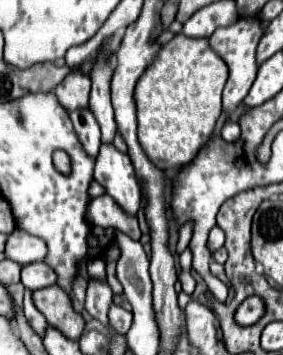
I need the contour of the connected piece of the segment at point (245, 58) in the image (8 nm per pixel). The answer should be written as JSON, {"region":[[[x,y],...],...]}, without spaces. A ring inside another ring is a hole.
{"region":[[[256,17],[254,19],[238,19],[230,27],[216,29],[214,35],[208,39],[210,47],[226,61],[226,65],[230,69],[230,77],[228,77],[228,83],[224,87],[224,97],[222,97],[222,111],[224,111],[224,115],[230,115],[242,103],[242,99],[248,95],[248,89],[252,87],[252,83],[256,79],[258,65],[256,65],[254,53],[256,53],[258,39],[262,37],[262,31],[264,31],[262,23]]]}

